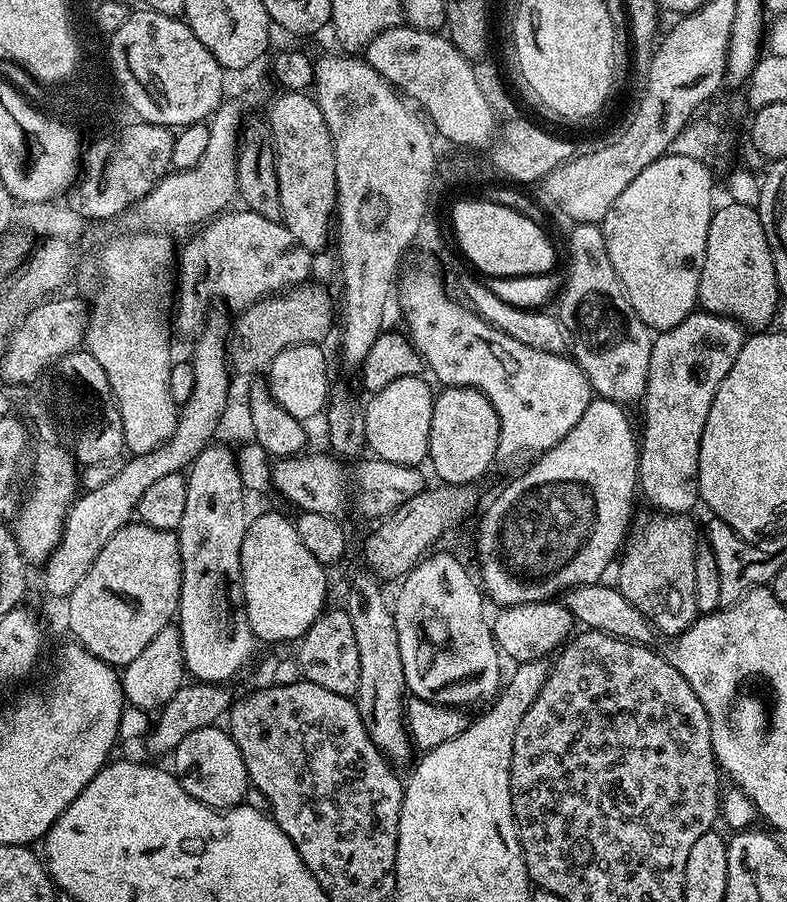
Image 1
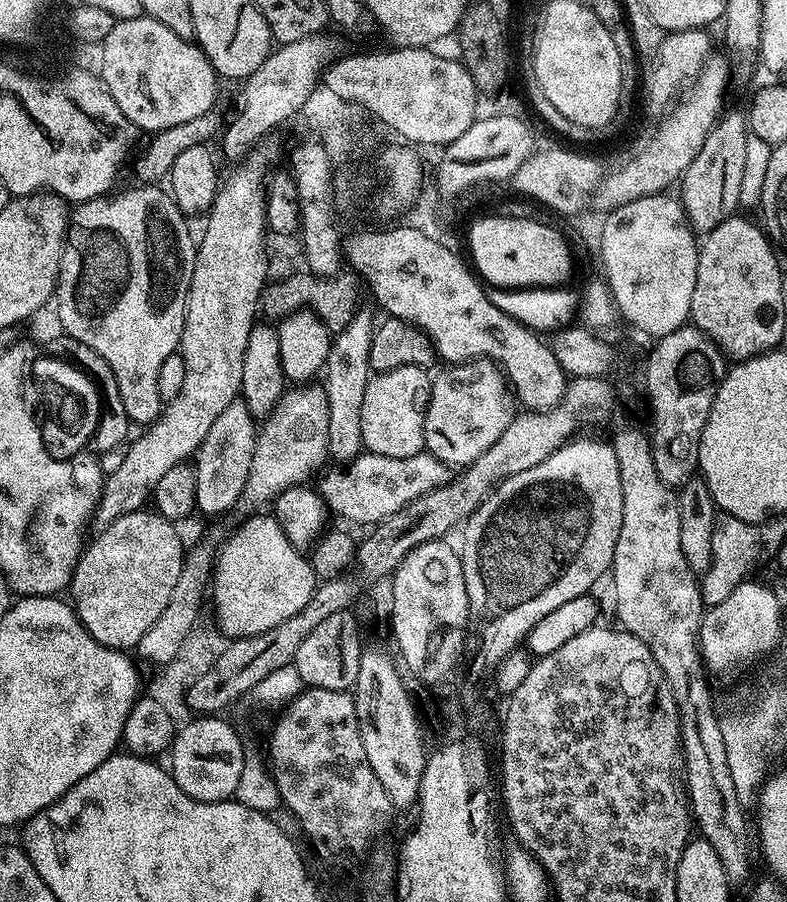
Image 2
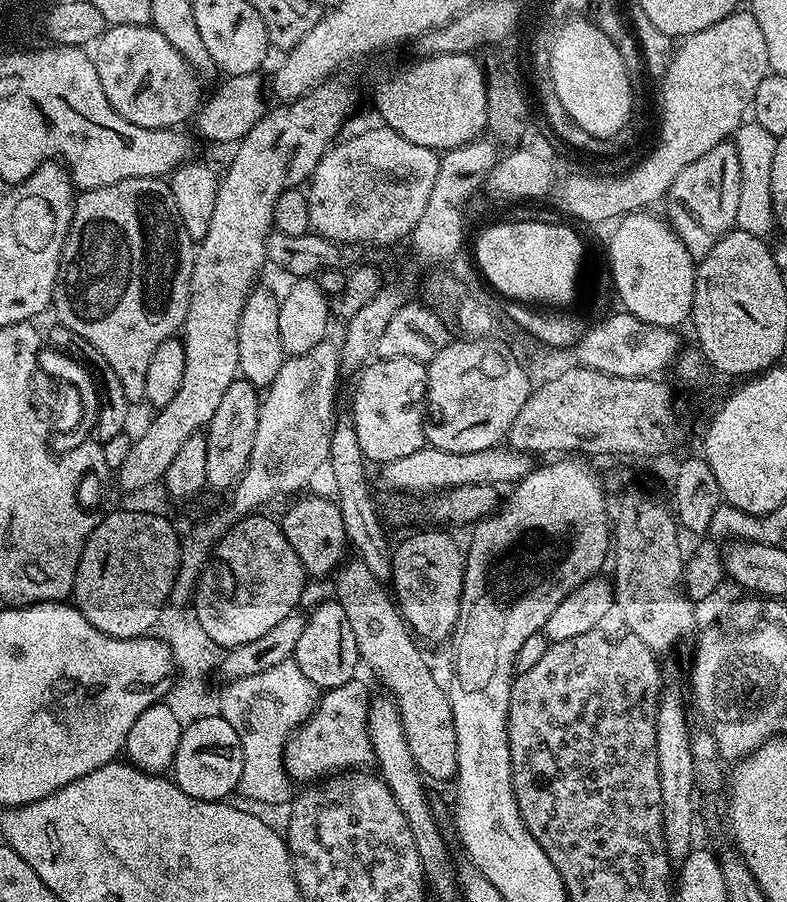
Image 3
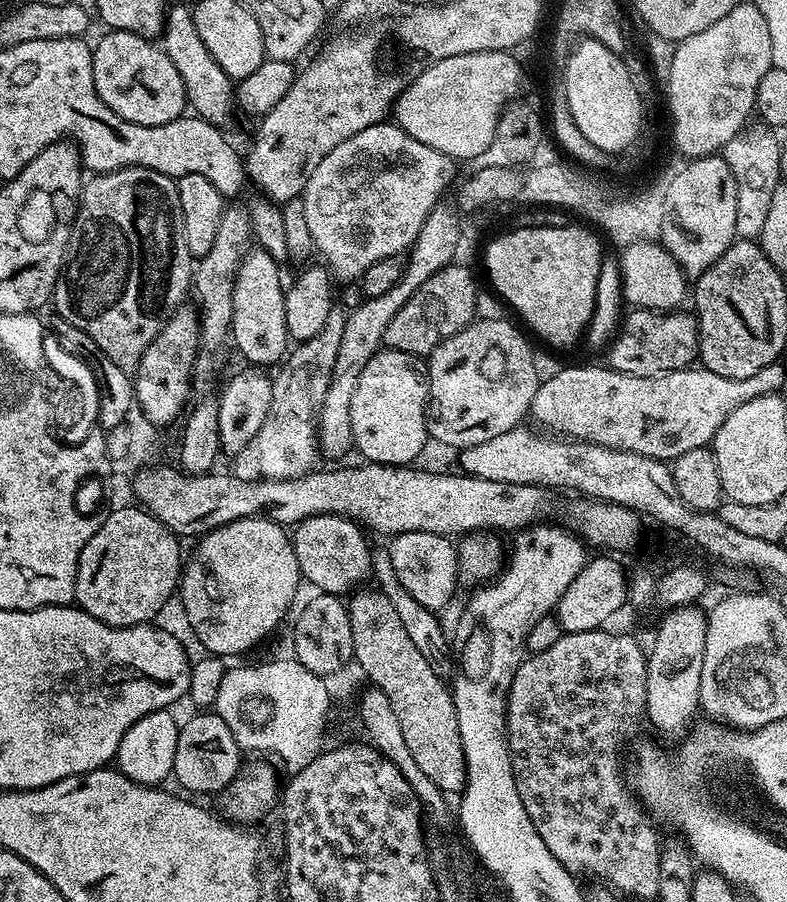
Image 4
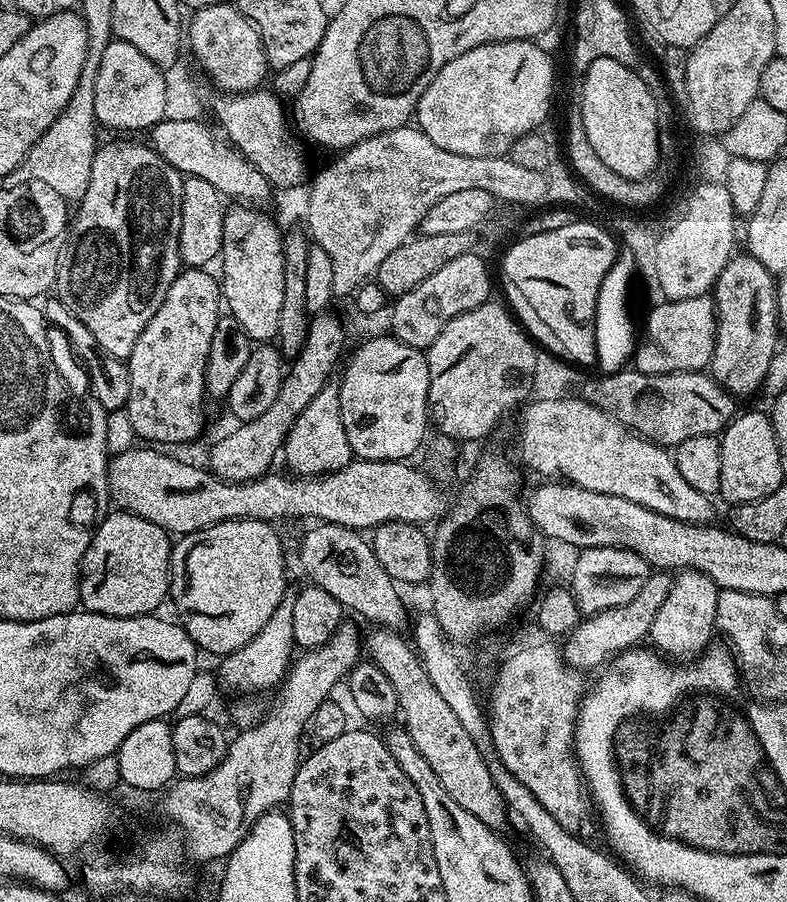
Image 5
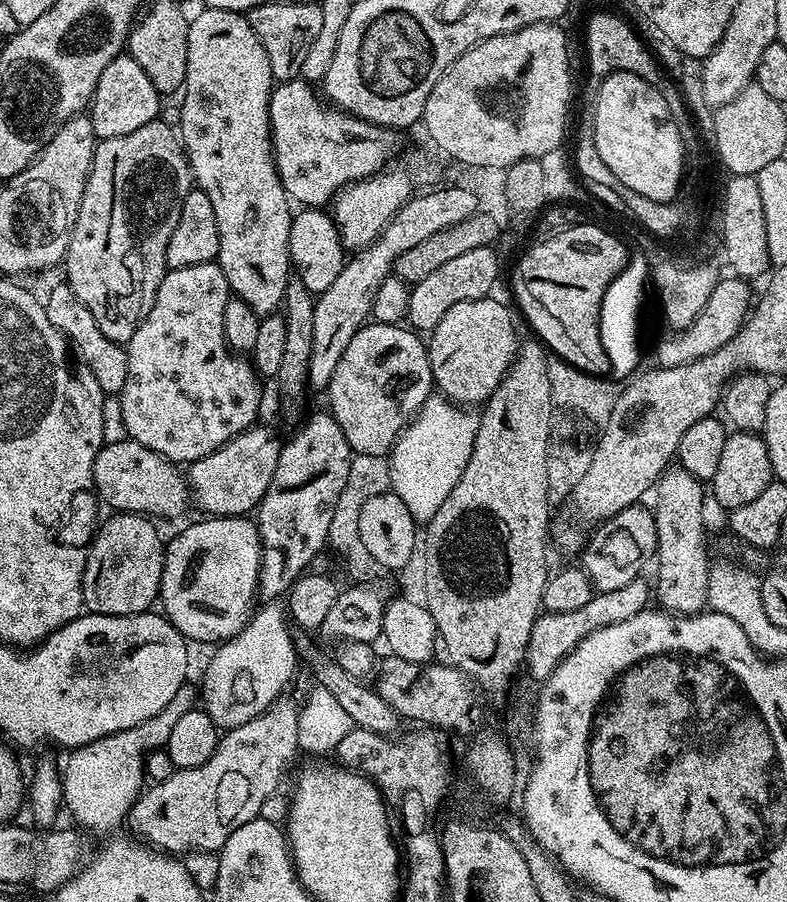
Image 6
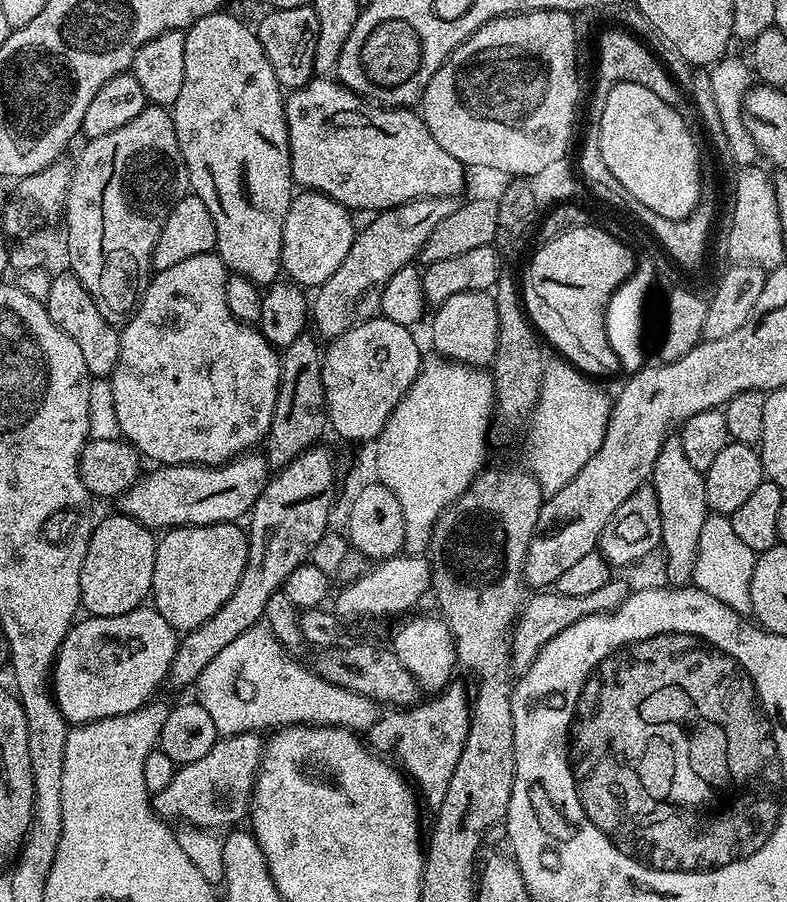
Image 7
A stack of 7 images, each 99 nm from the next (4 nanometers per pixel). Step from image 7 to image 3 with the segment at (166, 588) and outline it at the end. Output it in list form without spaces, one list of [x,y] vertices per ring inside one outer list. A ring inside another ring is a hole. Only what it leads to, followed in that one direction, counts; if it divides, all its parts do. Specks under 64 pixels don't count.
[[[253,514],[245,516],[243,520],[230,529],[222,538],[222,542],[218,542],[212,550],[212,557],[208,560],[207,566],[204,567],[204,573],[200,575],[199,582],[196,583],[194,593],[194,611],[198,622],[202,624],[203,630],[206,630],[208,637],[211,637],[223,650],[233,648],[234,646],[242,646],[242,642],[254,642],[261,634],[267,634],[270,630],[274,630],[277,622],[282,622],[282,618],[286,618],[290,613],[297,611],[296,603],[300,600],[300,595],[304,592],[304,580],[306,581],[306,573],[302,562],[298,558],[298,554],[294,554],[294,546],[290,546],[290,542],[286,542],[286,534],[280,529],[279,523],[275,519],[267,520],[266,517],[260,516],[264,514]]]

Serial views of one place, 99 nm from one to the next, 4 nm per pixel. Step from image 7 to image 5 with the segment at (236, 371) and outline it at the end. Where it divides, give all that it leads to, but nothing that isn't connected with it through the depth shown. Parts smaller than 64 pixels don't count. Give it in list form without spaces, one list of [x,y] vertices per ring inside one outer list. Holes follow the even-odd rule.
[[[184,268],[180,271],[166,292],[162,306],[158,306],[158,314],[154,314],[146,330],[138,334],[138,342],[134,342],[134,350],[126,362],[130,374],[127,412],[137,437],[149,445],[188,444],[204,428],[206,358],[210,354],[210,341],[214,339],[214,326],[222,315],[220,282],[210,273],[202,268]]]

